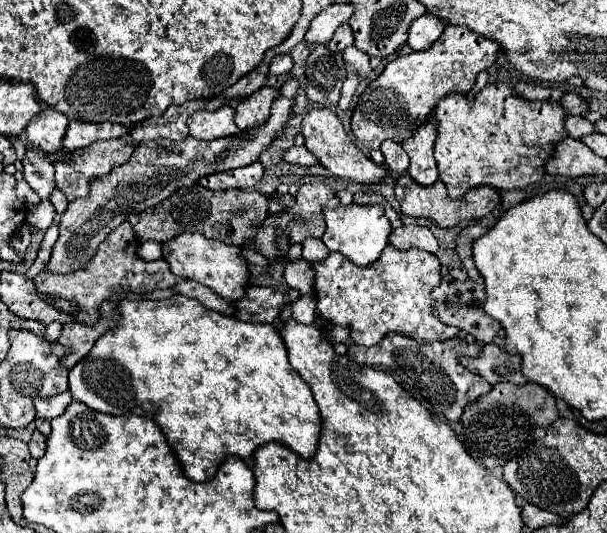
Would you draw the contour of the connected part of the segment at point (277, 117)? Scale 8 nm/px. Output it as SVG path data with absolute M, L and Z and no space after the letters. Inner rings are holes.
M287 80L281 90L281 96L271 106L271 116L261 128L251 128L249 132L241 132L237 136L219 138L213 142L201 142L197 138L187 136L181 142L173 140L153 140L141 142L133 152L131 160L123 166L117 166L109 176L97 178L91 182L89 198L79 198L69 204L59 224L59 238L53 246L53 254L49 260L49 272L53 274L69 274L77 268L85 268L85 264L95 256L97 246L119 226L129 214L143 212L145 208L153 208L155 204L169 198L183 186L197 184L199 178L241 168L259 160L259 154L283 132L291 118L291 106L299 84L295 80Z

